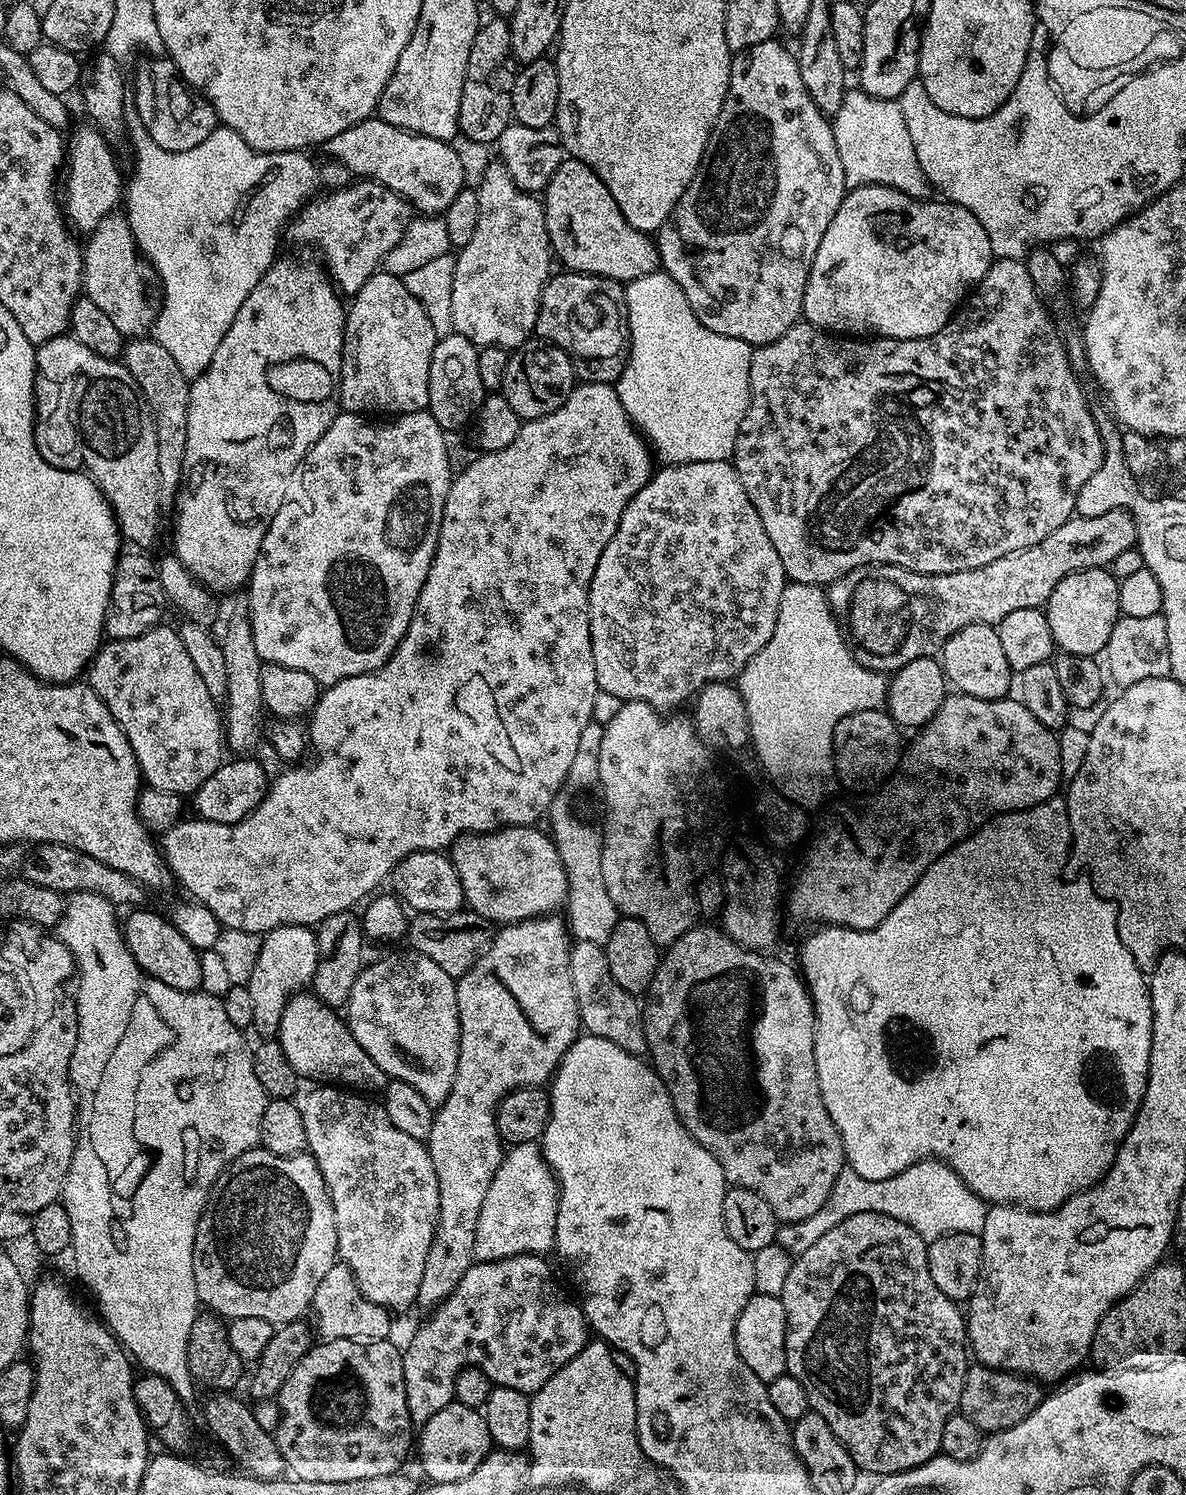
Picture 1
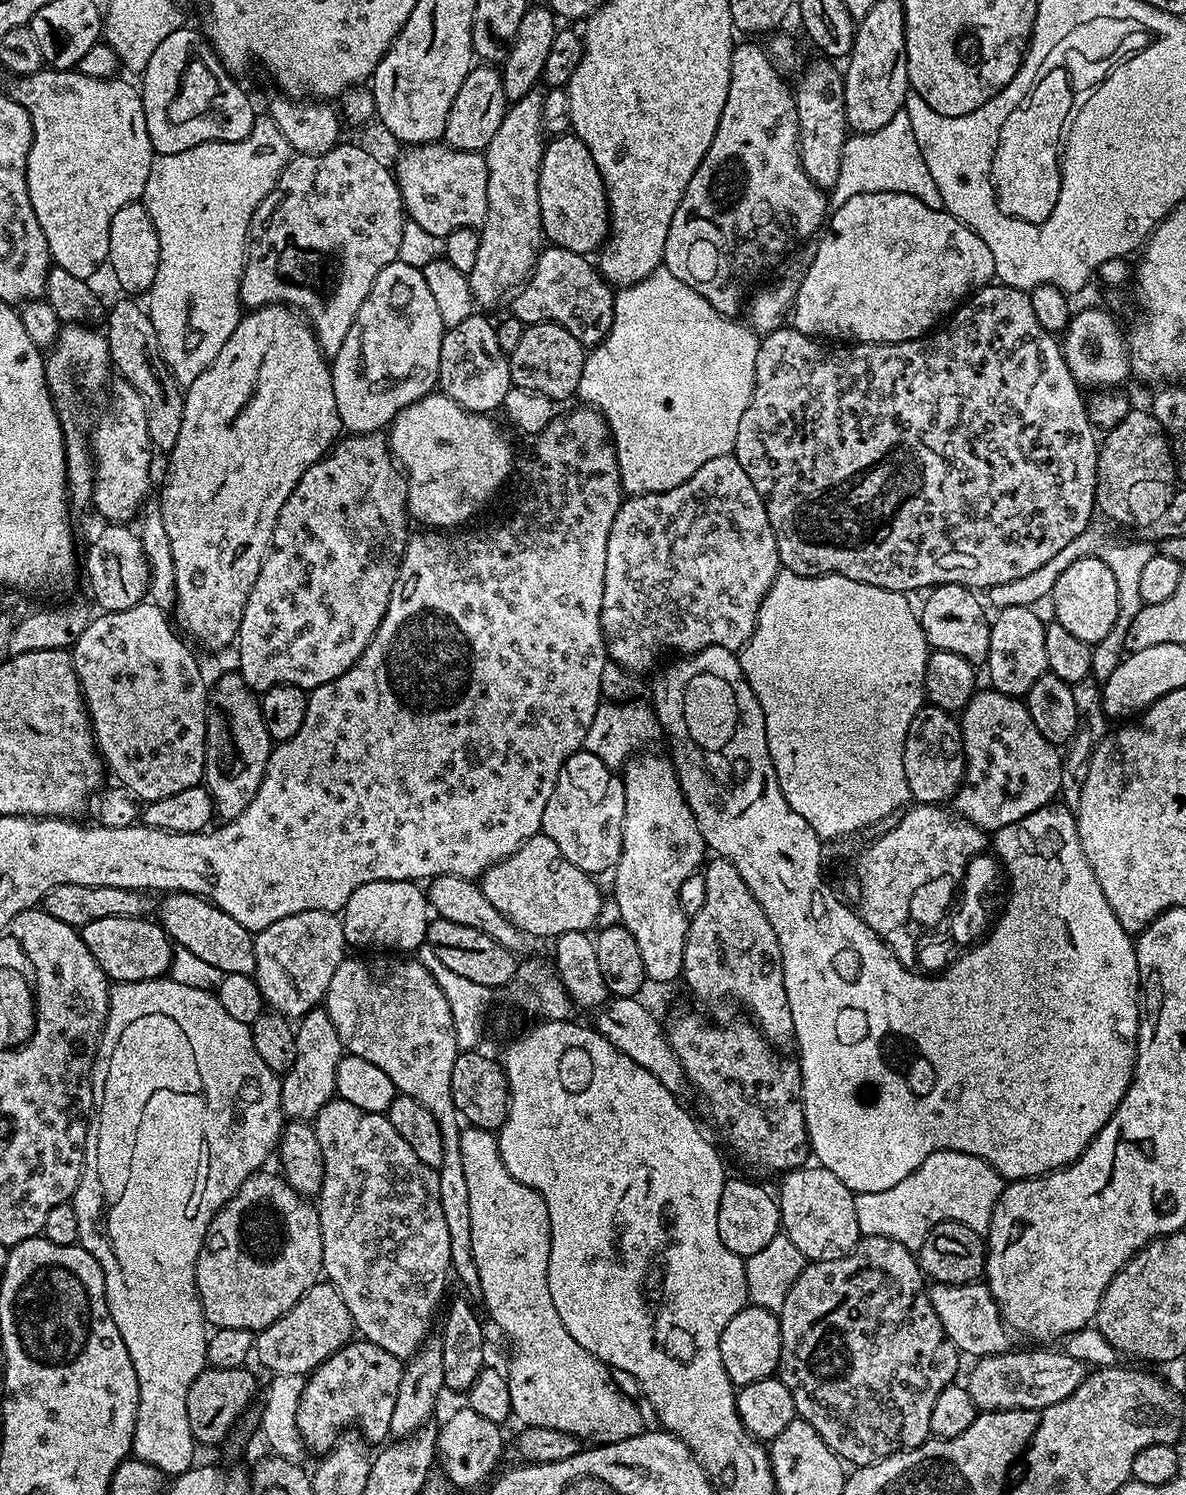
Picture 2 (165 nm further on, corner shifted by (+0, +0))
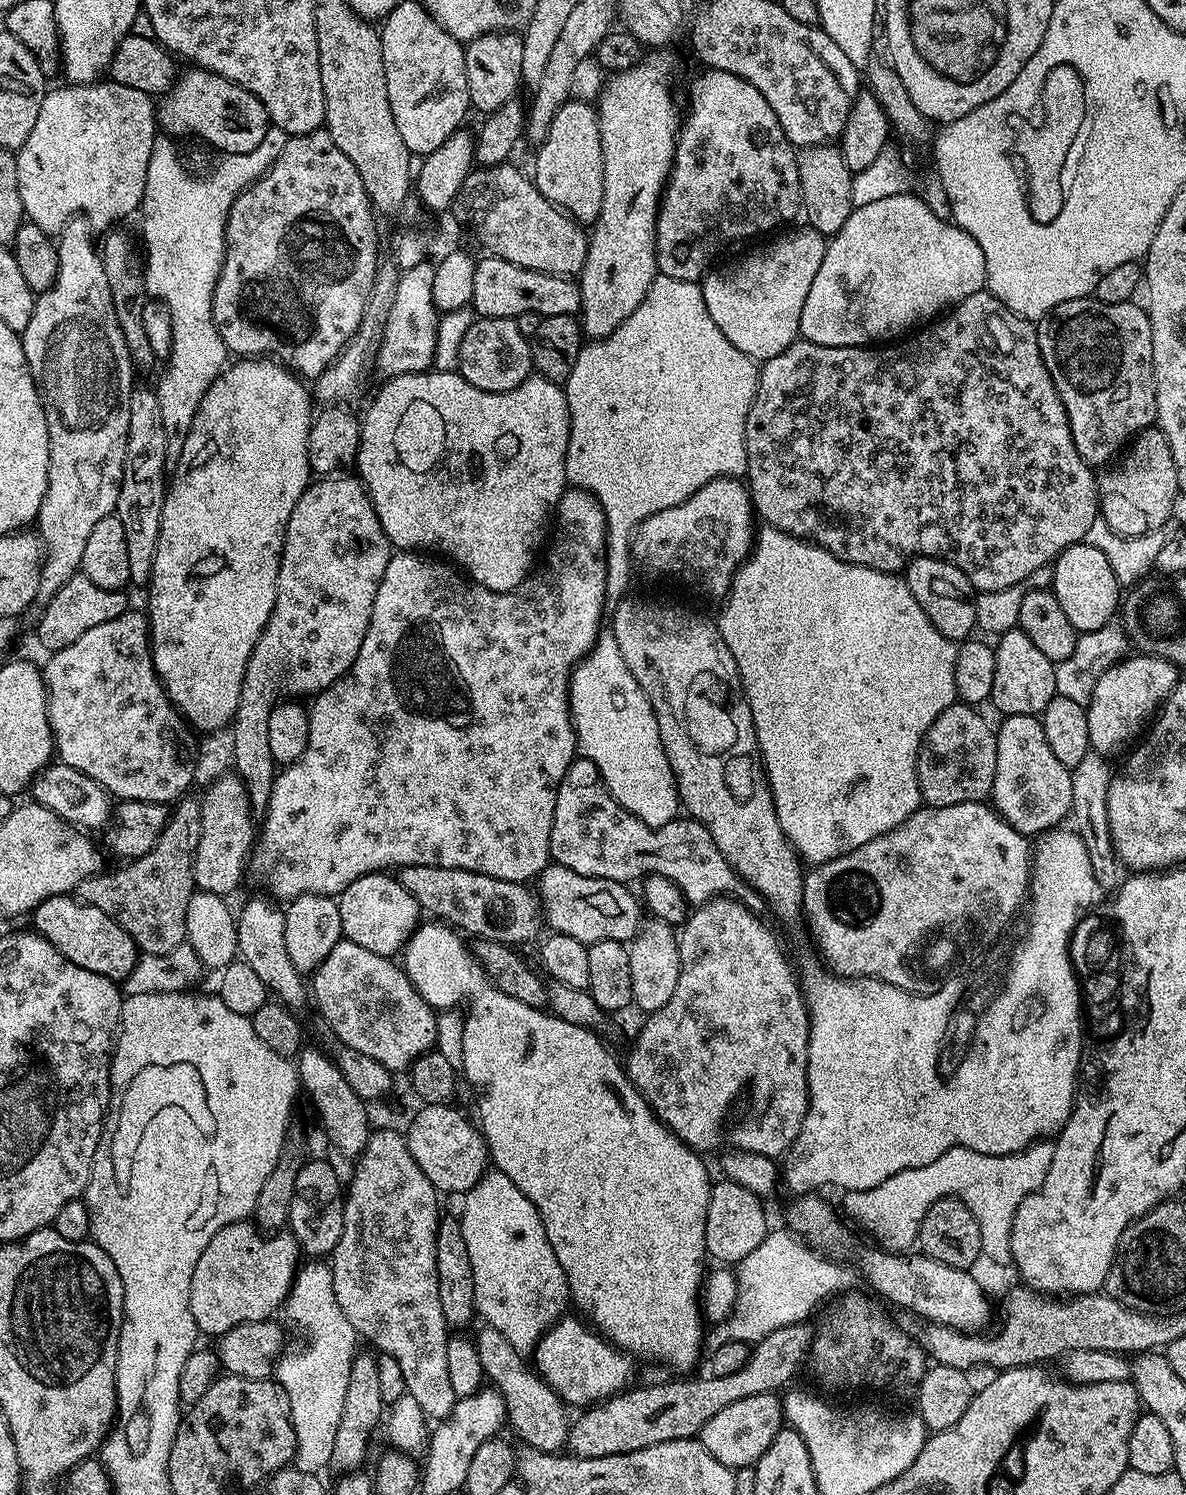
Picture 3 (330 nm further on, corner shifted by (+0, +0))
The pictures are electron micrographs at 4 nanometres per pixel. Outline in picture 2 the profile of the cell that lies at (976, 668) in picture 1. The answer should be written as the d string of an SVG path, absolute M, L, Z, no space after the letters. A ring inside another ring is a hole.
M939 584L937 588L927 593L924 605L919 605L918 615L920 625L928 639L929 649L937 652L953 652L966 658L971 664L980 666L987 661L990 650L989 613L984 613L985 605L971 588L964 588L961 584Z

